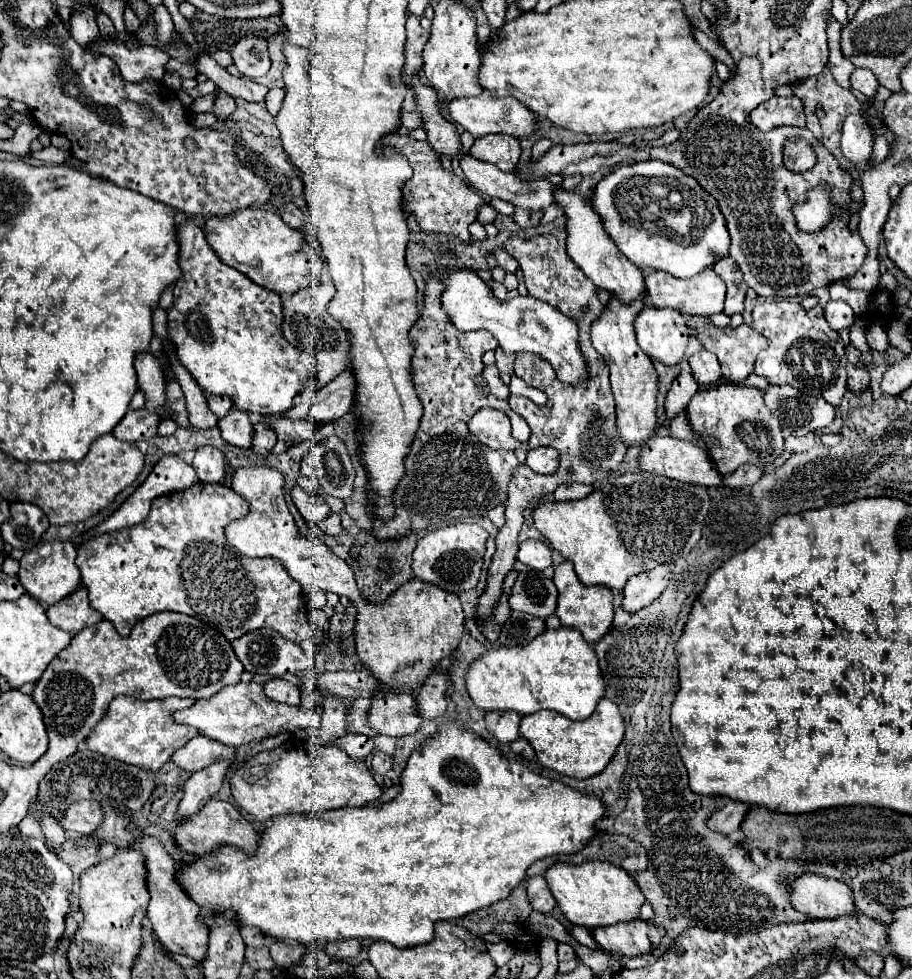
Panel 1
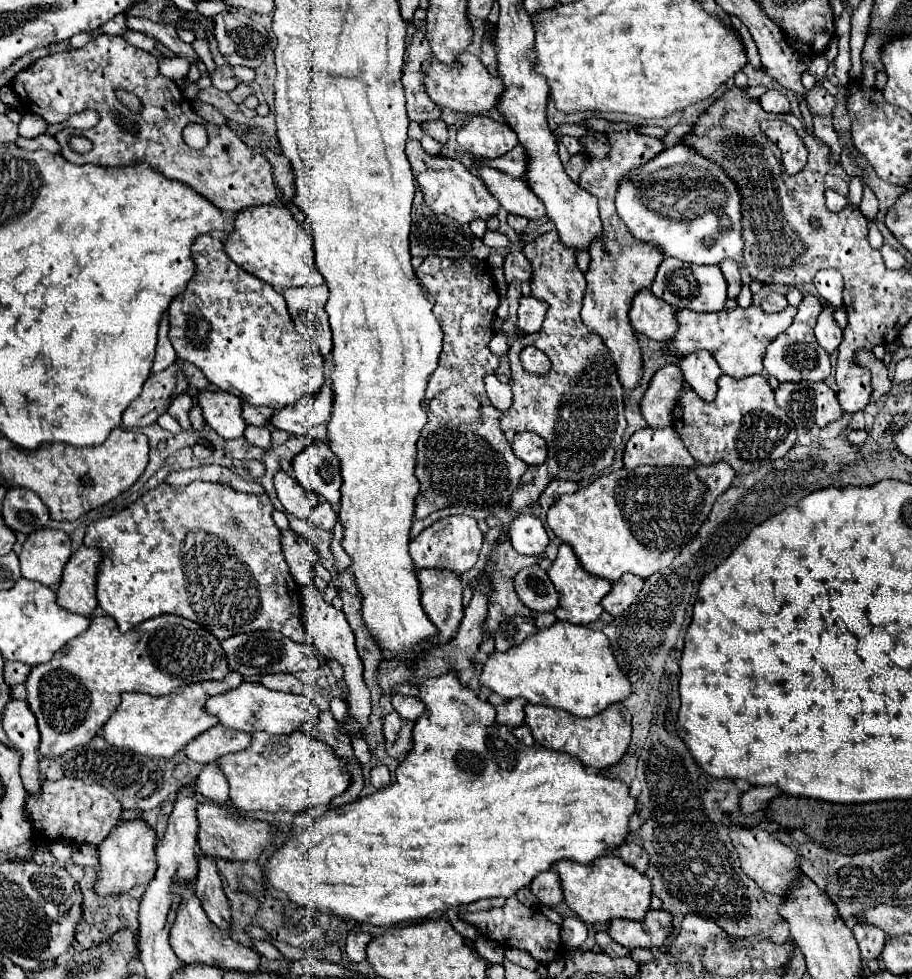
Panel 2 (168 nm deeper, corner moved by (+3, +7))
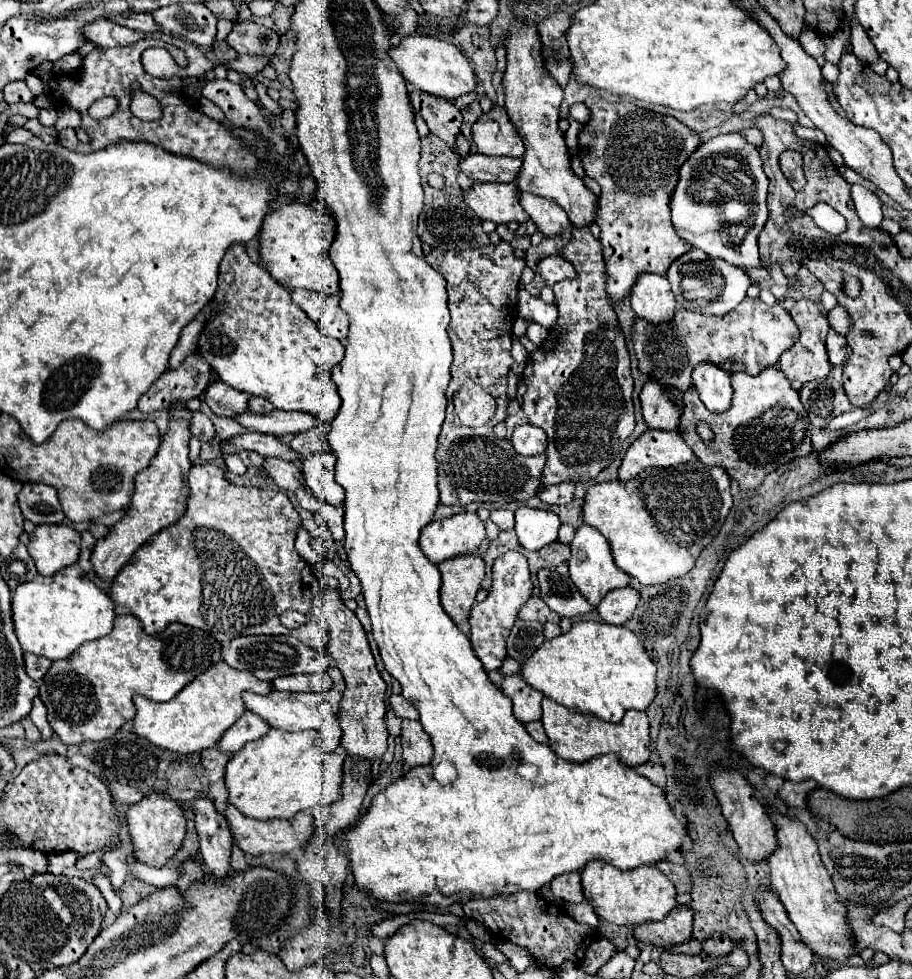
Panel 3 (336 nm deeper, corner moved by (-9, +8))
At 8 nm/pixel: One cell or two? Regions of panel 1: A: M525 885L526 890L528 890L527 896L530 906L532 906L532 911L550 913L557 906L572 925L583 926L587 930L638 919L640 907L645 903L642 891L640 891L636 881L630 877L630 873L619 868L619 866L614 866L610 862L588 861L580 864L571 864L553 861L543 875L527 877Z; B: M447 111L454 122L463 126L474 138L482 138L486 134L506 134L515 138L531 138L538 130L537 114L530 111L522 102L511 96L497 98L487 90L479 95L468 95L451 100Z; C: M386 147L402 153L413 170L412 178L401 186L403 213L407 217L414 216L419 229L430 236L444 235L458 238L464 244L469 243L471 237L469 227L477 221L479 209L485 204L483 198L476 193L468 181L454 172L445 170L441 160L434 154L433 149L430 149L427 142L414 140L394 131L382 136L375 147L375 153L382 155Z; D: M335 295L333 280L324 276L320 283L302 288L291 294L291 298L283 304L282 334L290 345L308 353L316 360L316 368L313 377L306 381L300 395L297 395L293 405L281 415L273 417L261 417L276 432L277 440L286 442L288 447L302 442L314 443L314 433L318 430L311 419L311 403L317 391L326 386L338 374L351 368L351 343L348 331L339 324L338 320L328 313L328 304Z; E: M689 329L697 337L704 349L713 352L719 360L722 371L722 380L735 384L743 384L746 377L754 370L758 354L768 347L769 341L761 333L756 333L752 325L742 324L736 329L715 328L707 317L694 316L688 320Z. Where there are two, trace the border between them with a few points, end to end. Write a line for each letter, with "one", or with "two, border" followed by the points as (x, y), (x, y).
A: two, border (544, 875), (547, 888), (557, 905)
B: one
C: one
D: two, border (281, 415), (293, 420), (311, 420)
E: one

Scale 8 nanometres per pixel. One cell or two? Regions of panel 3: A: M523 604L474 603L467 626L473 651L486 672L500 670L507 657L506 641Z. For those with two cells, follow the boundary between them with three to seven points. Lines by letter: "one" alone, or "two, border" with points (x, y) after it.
A: one

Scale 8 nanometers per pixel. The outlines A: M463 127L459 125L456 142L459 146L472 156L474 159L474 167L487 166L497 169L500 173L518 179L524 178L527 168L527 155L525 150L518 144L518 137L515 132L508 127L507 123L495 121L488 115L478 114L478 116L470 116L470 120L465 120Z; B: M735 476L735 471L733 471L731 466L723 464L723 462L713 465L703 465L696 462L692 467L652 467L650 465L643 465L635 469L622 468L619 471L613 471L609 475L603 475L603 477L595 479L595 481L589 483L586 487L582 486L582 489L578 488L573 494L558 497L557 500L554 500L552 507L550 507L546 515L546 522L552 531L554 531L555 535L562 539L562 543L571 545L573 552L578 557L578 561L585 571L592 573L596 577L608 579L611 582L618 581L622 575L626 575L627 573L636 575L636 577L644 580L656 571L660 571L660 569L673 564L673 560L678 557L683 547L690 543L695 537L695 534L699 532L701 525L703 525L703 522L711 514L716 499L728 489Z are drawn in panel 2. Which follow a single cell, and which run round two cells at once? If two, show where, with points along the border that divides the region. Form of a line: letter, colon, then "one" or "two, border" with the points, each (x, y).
A: two, border (517, 145), (493, 159), (473, 158)
B: one

